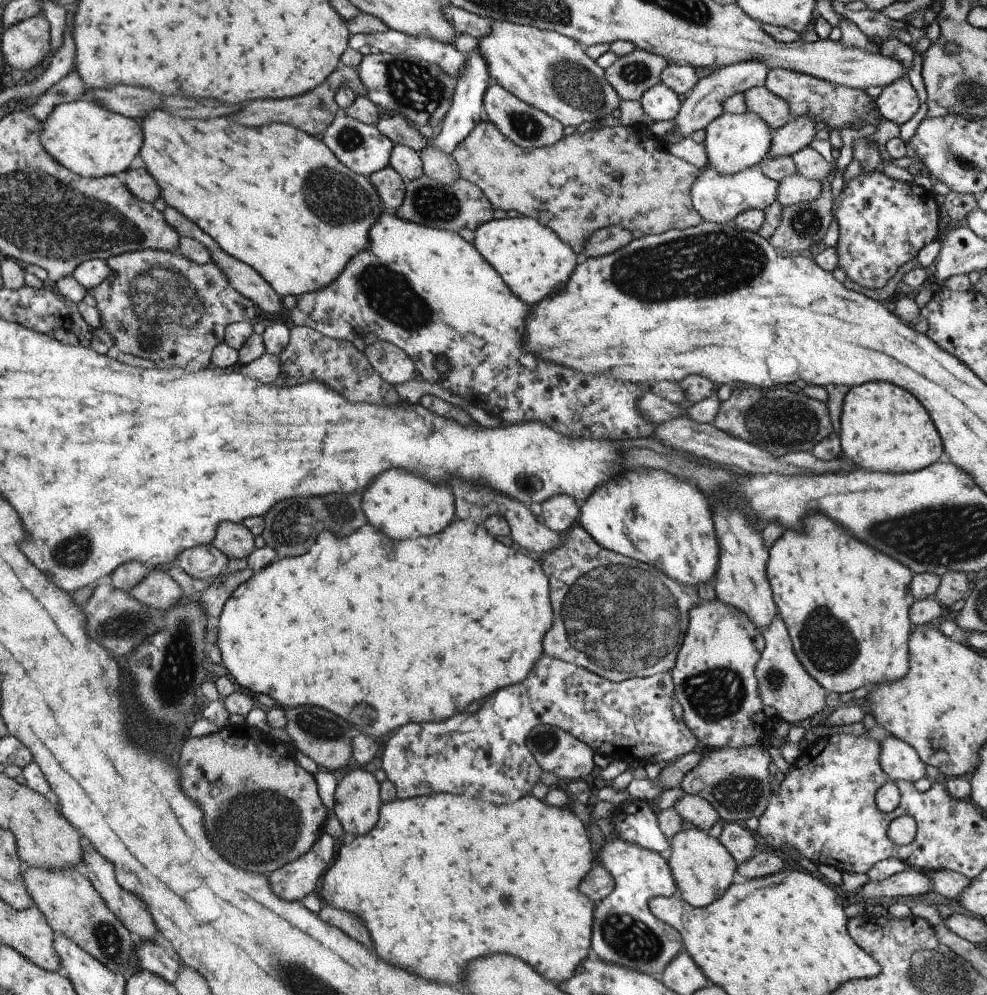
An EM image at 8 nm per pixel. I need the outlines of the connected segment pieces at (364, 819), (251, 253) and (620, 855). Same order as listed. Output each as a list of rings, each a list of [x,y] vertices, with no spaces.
[[[364,768],[345,774],[336,789],[336,802],[332,808],[344,832],[364,836],[375,828],[383,806],[380,788],[376,777]]]
[[[164,110],[150,112],[140,126],[144,126],[144,144],[140,150],[140,158],[146,164],[146,170],[154,176],[160,186],[160,197],[168,206],[176,208],[180,214],[190,218],[203,232],[206,232],[226,254],[230,254],[236,260],[244,262],[250,268],[254,268],[260,276],[270,284],[270,287],[280,296],[302,296],[318,290],[324,290],[328,284],[336,282],[350,264],[350,260],[360,254],[362,250],[370,248],[371,228],[385,213],[384,204],[380,200],[379,192],[372,185],[370,178],[355,174],[349,170],[323,140],[318,140],[314,135],[299,130],[298,127],[286,123],[274,123],[256,128],[248,128],[238,124],[232,118],[214,118],[214,120],[186,120],[180,116],[172,116]]]
[[[609,818],[590,820],[597,824],[606,837],[600,862],[612,874],[616,886],[604,900],[595,903],[594,922],[592,923],[591,950],[594,956],[618,964],[636,972],[660,977],[664,968],[684,950],[680,932],[669,924],[658,920],[648,906],[650,898],[656,896],[674,896],[677,886],[665,856],[630,846],[624,840],[618,840],[618,832],[613,829]]]

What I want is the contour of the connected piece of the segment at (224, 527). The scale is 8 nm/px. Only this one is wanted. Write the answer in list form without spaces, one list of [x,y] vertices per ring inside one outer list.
[[[220,522],[218,533],[211,544],[229,560],[248,558],[254,552],[254,536],[243,523]]]

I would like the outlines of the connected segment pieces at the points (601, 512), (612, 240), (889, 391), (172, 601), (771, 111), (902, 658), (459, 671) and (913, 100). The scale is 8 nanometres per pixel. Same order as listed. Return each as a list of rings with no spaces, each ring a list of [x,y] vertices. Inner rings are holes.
[[[638,468],[622,472],[620,476],[598,486],[592,496],[580,508],[580,523],[587,534],[603,548],[646,563],[660,570],[665,576],[680,584],[697,587],[716,578],[720,562],[720,546],[712,524],[712,514],[708,510],[708,500],[696,486],[674,478],[664,470]]]
[[[620,225],[608,226],[596,230],[588,236],[580,257],[587,259],[608,256],[608,254],[625,248],[630,242],[633,242],[633,234],[628,230],[620,228]]]
[[[868,382],[844,398],[839,440],[841,455],[864,470],[916,472],[940,460],[943,445],[924,406],[890,382]]]
[[[152,570],[127,594],[149,608],[160,608],[165,611],[176,606],[184,596],[180,585],[168,572],[162,570]]]
[[[764,85],[746,90],[744,98],[746,98],[747,111],[764,118],[764,122],[772,126],[770,128],[772,131],[779,130],[793,120],[788,102],[770,92]]]
[[[812,512],[804,518],[802,530],[786,530],[769,549],[767,578],[798,662],[828,694],[853,693],[871,684],[902,680],[908,674],[908,638],[912,634],[908,610],[914,600],[910,592],[912,572],[904,564],[850,536],[828,516]]]
[[[454,520],[440,534],[428,538],[420,536],[404,542],[388,538],[370,524],[346,538],[338,538],[324,530],[324,538],[316,542],[316,550],[310,550],[310,554],[298,558],[278,559],[240,584],[228,598],[217,621],[216,644],[222,653],[224,667],[242,688],[248,688],[254,694],[268,694],[284,710],[308,705],[326,708],[348,720],[362,734],[371,735],[376,740],[390,734],[390,730],[402,728],[408,722],[448,720],[452,714],[464,710],[470,702],[482,700],[504,686],[522,682],[530,674],[532,666],[536,666],[536,662],[544,655],[542,638],[554,624],[550,584],[540,562],[532,560],[520,550],[500,544],[488,534],[484,526],[470,526],[470,522],[464,520]]]
[[[900,78],[884,87],[875,101],[883,119],[902,126],[912,119],[920,108],[918,94],[908,78]]]

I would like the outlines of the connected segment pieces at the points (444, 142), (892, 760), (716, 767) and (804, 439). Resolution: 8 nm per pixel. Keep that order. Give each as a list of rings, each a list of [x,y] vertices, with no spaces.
[[[480,48],[466,55],[466,66],[464,66],[464,68],[460,70],[460,74],[456,76],[456,88],[452,106],[442,120],[444,124],[442,124],[440,135],[429,140],[434,148],[438,148],[438,150],[442,150],[442,152],[446,152],[446,154],[453,155],[456,146],[458,146],[464,138],[467,138],[468,134],[478,126],[478,123],[481,122],[480,116],[482,116],[482,109],[484,108],[484,94],[486,94],[488,90],[490,78],[490,70],[488,70],[486,58],[482,56]]]
[[[890,735],[880,743],[880,747],[880,766],[889,780],[896,782],[900,779],[913,784],[927,777],[926,764],[905,741]]]
[[[748,746],[741,748],[721,747],[718,750],[710,750],[702,756],[700,764],[693,770],[690,770],[682,782],[678,785],[686,794],[696,794],[700,798],[704,798],[710,802],[718,815],[721,822],[726,823],[742,823],[746,820],[756,817],[759,818],[768,806],[772,791],[772,778],[770,776],[770,763],[772,758],[767,748],[762,746]]]
[[[748,385],[738,388],[732,391],[728,400],[720,401],[717,412],[713,423],[715,428],[749,444],[756,444],[758,448],[774,456],[812,450],[812,446],[816,446],[833,432],[829,408],[824,402],[812,400],[802,392],[796,394],[784,386],[770,390],[760,390]]]

